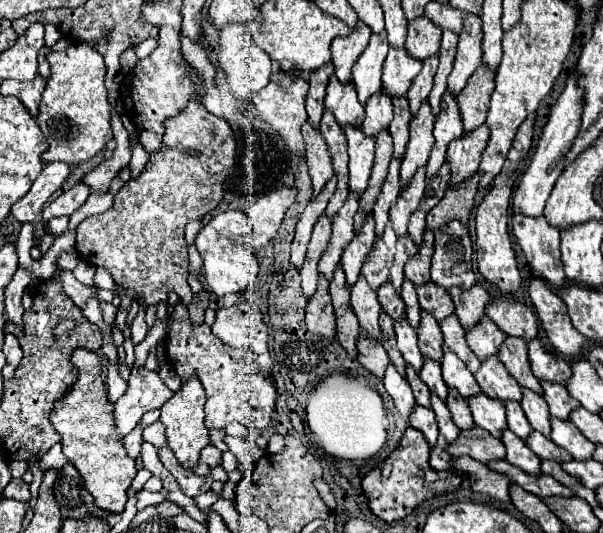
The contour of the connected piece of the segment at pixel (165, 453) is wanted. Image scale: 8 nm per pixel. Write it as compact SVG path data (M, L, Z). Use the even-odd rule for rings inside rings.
M164 447L164 449L158 449L158 457L162 461L162 465L174 475L174 479L178 481L178 485L182 487L182 491L188 495L188 497L198 497L206 491L212 489L212 477L198 477L190 471L186 471L176 459L174 459L174 453L170 451L170 447Z

